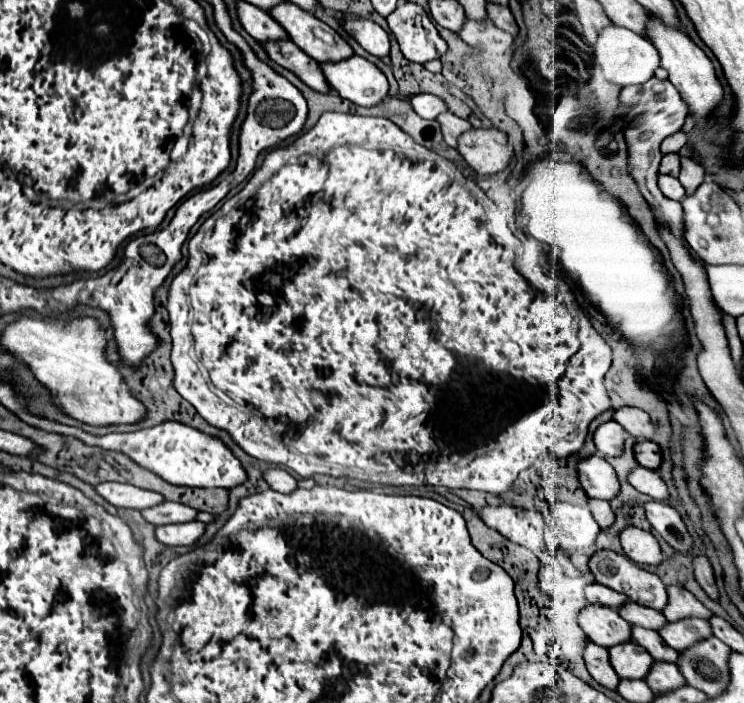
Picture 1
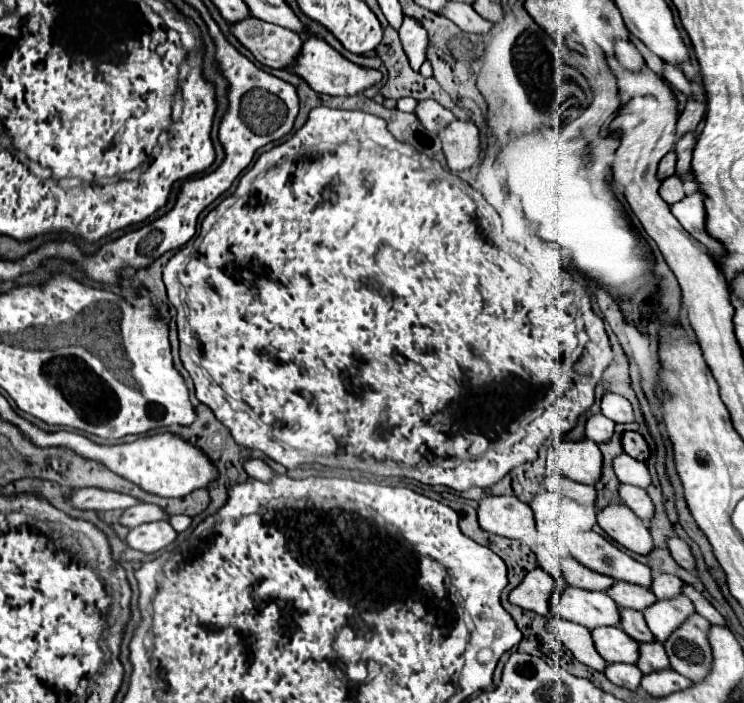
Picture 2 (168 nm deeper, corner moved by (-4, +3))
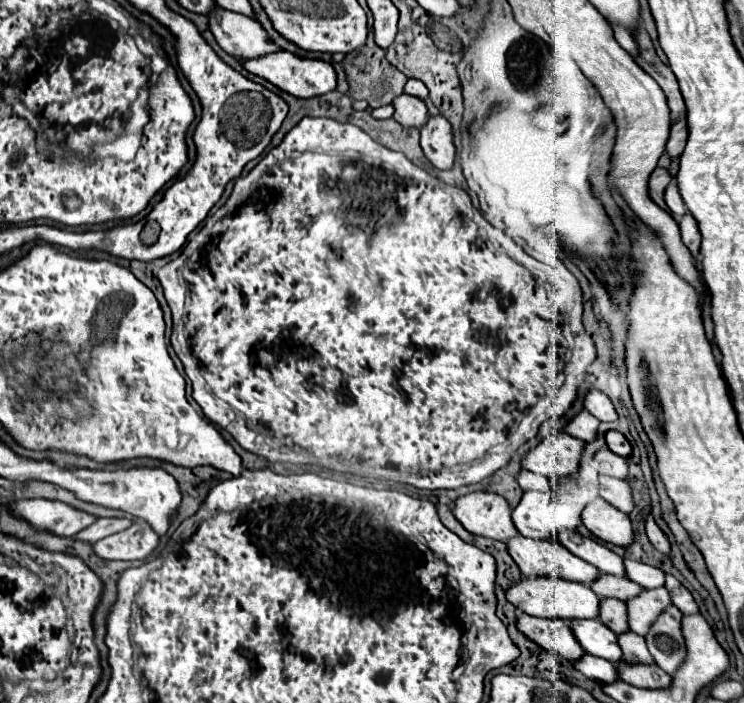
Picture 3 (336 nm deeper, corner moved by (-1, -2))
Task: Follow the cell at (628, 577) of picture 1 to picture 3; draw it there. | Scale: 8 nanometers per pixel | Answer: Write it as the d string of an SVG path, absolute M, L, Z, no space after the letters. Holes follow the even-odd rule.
M559 531L557 541L563 547L567 547L573 555L577 555L583 561L601 569L601 573L615 575L615 577L627 577L623 559L617 553L609 551L605 545L593 541L591 537L583 537L583 535L573 533L573 531Z

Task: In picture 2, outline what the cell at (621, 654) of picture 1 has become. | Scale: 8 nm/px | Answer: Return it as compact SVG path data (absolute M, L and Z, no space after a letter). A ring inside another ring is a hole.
M594 628L592 640L596 652L606 662L626 662L636 664L638 660L638 642L632 640L624 630L620 628Z

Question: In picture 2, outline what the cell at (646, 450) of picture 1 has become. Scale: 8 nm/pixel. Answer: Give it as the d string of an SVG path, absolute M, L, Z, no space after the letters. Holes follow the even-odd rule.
M624 432L622 444L624 444L624 452L636 460L646 460L650 456L648 444L644 442L644 438L638 432Z

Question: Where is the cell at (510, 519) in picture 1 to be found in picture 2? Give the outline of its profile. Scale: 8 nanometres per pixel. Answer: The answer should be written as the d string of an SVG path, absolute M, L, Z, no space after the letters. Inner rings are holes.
M484 496L478 502L478 524L482 530L516 538L528 540L536 534L534 514L528 504L520 502L516 496Z

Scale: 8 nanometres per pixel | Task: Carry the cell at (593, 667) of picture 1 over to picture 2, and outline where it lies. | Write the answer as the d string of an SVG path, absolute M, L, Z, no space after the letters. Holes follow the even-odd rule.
M552 616L548 620L548 630L572 652L572 656L578 662L582 662L598 672L602 672L606 668L604 658L594 648L588 628L584 628L580 624L572 624L570 620L564 620L560 616Z

